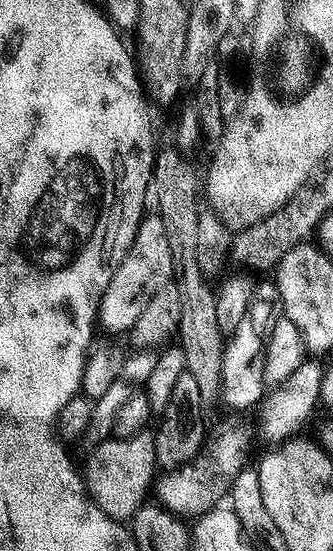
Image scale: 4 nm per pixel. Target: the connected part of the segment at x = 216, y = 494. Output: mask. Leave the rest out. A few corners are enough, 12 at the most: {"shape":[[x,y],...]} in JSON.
{"shape":[[222,424],[213,463],[193,461],[154,483],[161,506],[204,515],[249,462],[250,428]]}

